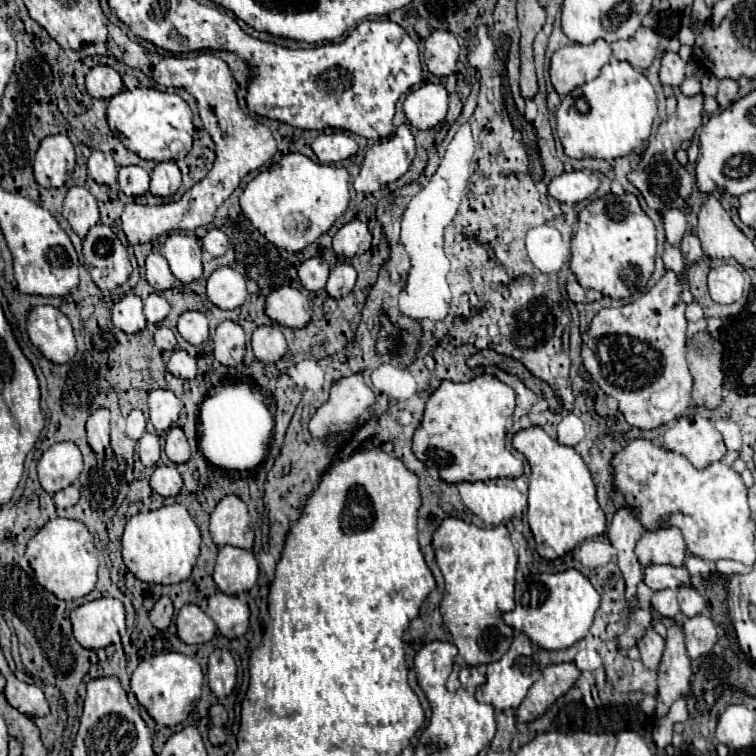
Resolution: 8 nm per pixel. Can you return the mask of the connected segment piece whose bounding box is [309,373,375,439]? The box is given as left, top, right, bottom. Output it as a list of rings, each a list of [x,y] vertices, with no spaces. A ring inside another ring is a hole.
[[[359,373],[335,381],[329,401],[317,409],[309,423],[309,431],[319,439],[333,431],[347,431],[365,417],[373,401],[375,393],[363,383]]]

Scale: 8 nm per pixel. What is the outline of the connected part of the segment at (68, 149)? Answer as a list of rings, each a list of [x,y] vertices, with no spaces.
[[[63,133],[45,137],[33,161],[35,181],[47,189],[61,187],[71,177],[73,169],[75,169],[75,149],[71,139]]]

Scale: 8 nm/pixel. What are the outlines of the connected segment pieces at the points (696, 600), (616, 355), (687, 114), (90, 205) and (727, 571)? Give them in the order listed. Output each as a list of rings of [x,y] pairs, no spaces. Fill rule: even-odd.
[[[681,585],[681,589],[677,589],[677,599],[685,617],[695,617],[705,607],[705,599],[691,585]]]
[[[673,271],[665,275],[639,299],[623,307],[603,307],[591,321],[583,337],[583,365],[591,373],[593,381],[611,397],[619,401],[619,411],[625,415],[627,423],[639,429],[655,429],[659,425],[671,423],[691,407],[691,385],[693,377],[685,361],[685,303],[681,301],[681,291],[685,279]]]
[[[677,91],[677,101],[679,101],[677,103],[677,113],[657,127],[655,137],[649,141],[647,149],[643,151],[641,169],[635,169],[627,175],[629,183],[633,183],[641,191],[647,205],[661,215],[665,213],[665,209],[685,209],[687,201],[691,197],[693,185],[695,185],[693,175],[675,159],[675,151],[681,147],[681,143],[685,139],[691,139],[695,129],[701,125],[703,97],[683,97]]]
[[[71,187],[63,201],[63,217],[69,221],[71,229],[83,239],[87,231],[99,223],[97,201],[87,187]]]
[[[729,559],[717,561],[715,567],[717,567],[719,573],[723,573],[723,575],[727,575],[727,577],[731,577],[731,575],[735,575],[735,573],[747,573],[747,571],[749,571],[749,567],[741,565],[741,563],[737,563],[737,561],[729,561]]]

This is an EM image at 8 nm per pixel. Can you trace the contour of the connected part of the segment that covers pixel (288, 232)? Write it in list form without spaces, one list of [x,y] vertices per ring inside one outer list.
[[[289,153],[247,183],[241,195],[241,211],[273,245],[295,253],[327,233],[347,209],[349,199],[347,169],[315,163],[301,153]]]

